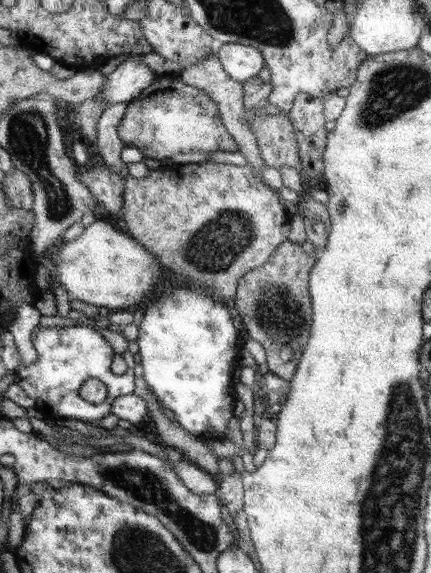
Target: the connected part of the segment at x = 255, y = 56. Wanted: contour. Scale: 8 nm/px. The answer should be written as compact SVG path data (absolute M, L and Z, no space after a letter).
M224 44L216 54L223 71L236 82L244 82L265 66L262 53L258 49L242 44Z

